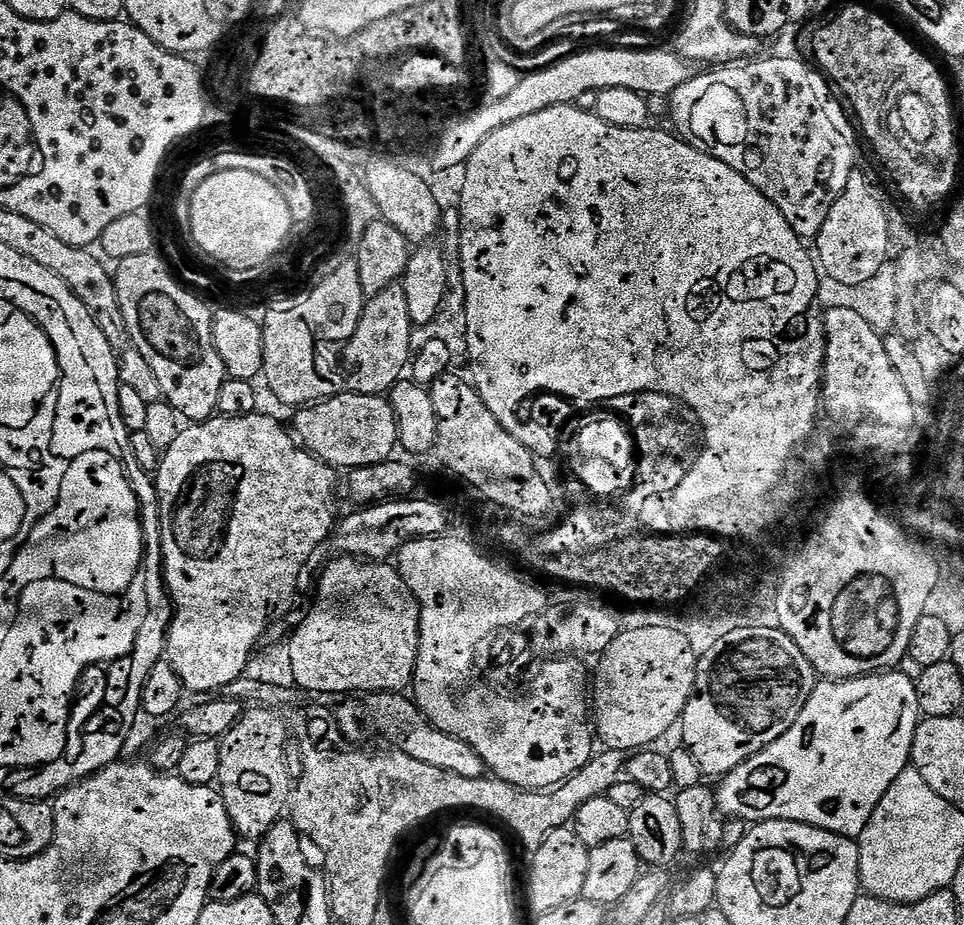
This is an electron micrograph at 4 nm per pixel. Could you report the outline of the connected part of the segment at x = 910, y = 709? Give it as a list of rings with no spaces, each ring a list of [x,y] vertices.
[[[903,670],[872,672],[869,676],[854,676],[851,680],[821,679],[814,691],[812,691],[812,696],[806,702],[802,714],[798,714],[798,722],[794,722],[794,726],[790,726],[788,733],[782,738],[775,740],[770,746],[766,746],[766,750],[754,754],[754,758],[742,762],[742,766],[738,766],[733,772],[729,772],[727,776],[719,781],[719,811],[725,817],[733,816],[736,820],[752,820],[748,822],[789,820],[790,822],[809,824],[839,836],[863,837],[864,831],[868,828],[870,818],[875,814],[876,808],[882,802],[882,798],[888,793],[893,782],[909,767],[912,758],[912,743],[916,737],[916,728],[920,724],[921,719],[922,713],[918,702],[916,680],[906,675]]]

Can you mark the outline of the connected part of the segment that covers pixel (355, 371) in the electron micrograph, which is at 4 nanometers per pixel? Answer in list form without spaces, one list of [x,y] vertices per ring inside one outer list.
[[[393,286],[375,293],[364,305],[358,330],[342,348],[344,364],[348,367],[347,387],[367,396],[391,393],[392,387],[405,379],[414,359],[412,331],[414,325],[410,318],[410,306],[406,306],[403,287]]]

